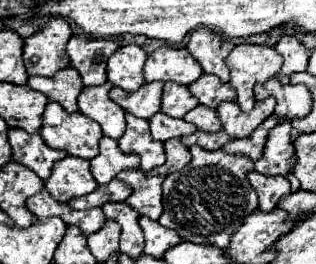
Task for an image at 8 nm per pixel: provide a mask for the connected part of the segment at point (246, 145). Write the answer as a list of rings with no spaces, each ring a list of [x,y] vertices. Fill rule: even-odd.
[[[268,117],[264,123],[260,123],[252,131],[252,135],[248,135],[244,139],[232,139],[228,145],[224,145],[224,151],[226,153],[234,153],[234,155],[246,155],[252,161],[258,161],[262,157],[262,149],[264,149],[264,143],[266,143],[266,135],[268,135],[268,131],[274,125],[278,125],[276,123],[276,117]]]

